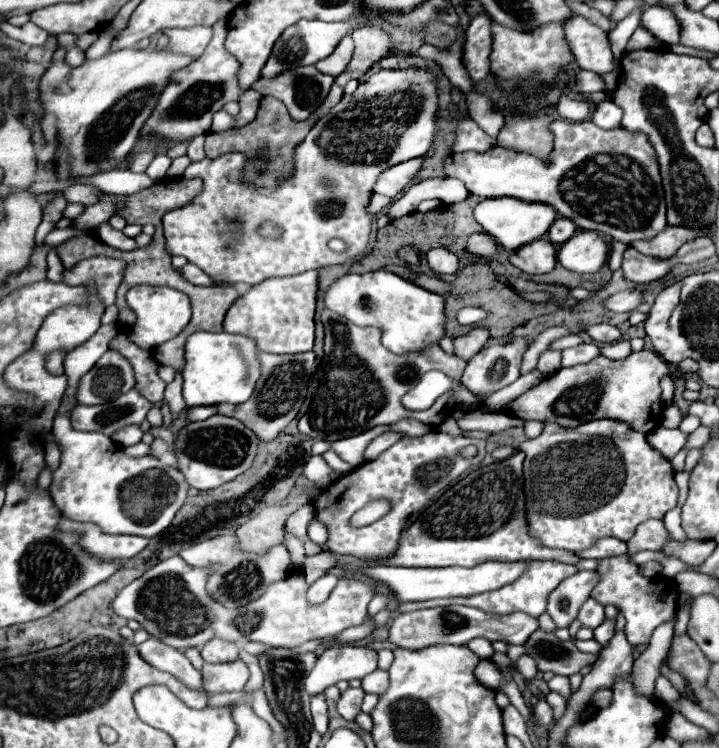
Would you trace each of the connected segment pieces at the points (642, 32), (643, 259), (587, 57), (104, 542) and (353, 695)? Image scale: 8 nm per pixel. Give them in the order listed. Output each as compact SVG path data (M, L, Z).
M638 26L636 32L632 34L630 42L628 42L628 52L632 50L640 50L640 48L656 48L656 36L652 36L646 28Z
M628 248L624 252L624 260L622 260L622 270L626 280L634 282L636 286L648 284L652 280L658 280L662 276L666 276L674 264L678 264L682 258L674 256L670 260L660 260L660 258L652 258L652 256L644 256L640 252L636 252L634 248Z
M574 14L566 20L566 40L570 42L570 48L576 56L576 62L584 70L592 70L598 74L616 72L616 60L610 50L608 34L600 28L588 22L584 16Z
M62 518L60 530L74 530L80 534L80 546L96 554L100 558L110 558L110 560L128 560L142 552L148 544L146 538L142 536L124 536L124 534L104 534L98 526L94 524L80 524L72 522L68 518Z
M348 688L346 692L342 692L342 696L338 700L340 716L346 718L346 720L354 720L356 714L360 712L362 698L364 698L364 690L362 688Z

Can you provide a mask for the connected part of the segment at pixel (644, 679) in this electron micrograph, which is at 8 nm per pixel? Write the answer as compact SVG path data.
M674 620L658 626L652 634L648 648L634 662L634 670L632 670L634 688L638 694L644 694L652 700L656 698L654 696L654 680L660 676L660 666L668 654L672 632L674 632Z

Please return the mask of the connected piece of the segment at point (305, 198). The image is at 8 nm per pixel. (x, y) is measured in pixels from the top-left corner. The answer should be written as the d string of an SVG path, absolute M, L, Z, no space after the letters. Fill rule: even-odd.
M380 70L372 74L364 84L360 84L354 94L344 94L344 98L322 120L314 124L306 140L296 148L294 176L282 186L256 190L250 188L242 178L246 164L246 158L242 154L224 154L216 160L204 158L200 162L192 162L186 168L184 178L202 178L204 190L190 204L164 214L166 250L172 256L180 254L188 258L188 262L200 266L214 280L214 284L242 282L248 286L254 286L268 278L294 276L324 266L344 264L362 256L368 248L368 238L374 222L374 216L368 212L368 204L374 194L374 184L378 176L386 168L424 156L432 148L436 136L438 108L436 74L432 70ZM264 222L276 224L282 230L280 238L262 238L258 234L258 228ZM332 238L346 240L348 252L332 252L326 246Z

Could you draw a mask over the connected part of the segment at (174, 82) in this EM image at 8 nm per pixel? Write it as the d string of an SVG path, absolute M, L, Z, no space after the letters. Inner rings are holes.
M218 20L214 24L214 38L204 50L204 54L196 62L176 72L176 76L172 76L170 84L164 88L158 100L158 106L144 124L140 142L152 140L154 136L168 136L168 140L184 142L198 134L210 132L214 112L218 112L230 100L234 102L240 100L242 88L238 84L238 60L224 48L226 32L228 32L228 22Z

